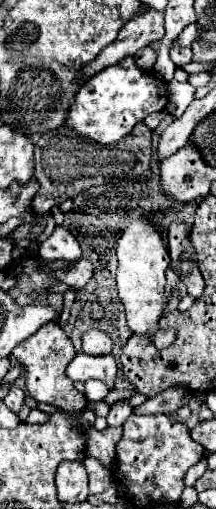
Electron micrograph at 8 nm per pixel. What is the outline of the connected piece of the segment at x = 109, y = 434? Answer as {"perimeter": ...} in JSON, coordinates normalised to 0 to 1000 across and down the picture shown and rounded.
{"perimeter":[[[495,839],[486,847],[440,847],[440,843],[403,847],[403,894],[458,902],[477,914],[505,914],[532,898],[532,874],[560,862],[560,847],[569,839],[551,843]]]}

